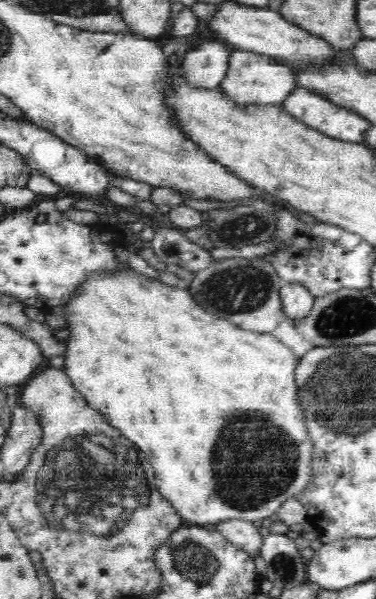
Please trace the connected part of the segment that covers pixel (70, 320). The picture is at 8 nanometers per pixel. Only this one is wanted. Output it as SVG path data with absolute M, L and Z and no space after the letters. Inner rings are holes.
M127 273L126 276L127 278L95 278L95 282L87 284L82 293L73 297L65 306L70 344L67 356L64 357L67 360L64 372L71 376L71 383L87 402L107 416L111 426L119 428L123 436L131 438L137 448L143 450L151 459L158 492L171 504L172 509L186 525L214 527L227 521L265 520L279 511L287 500L297 498L303 493L314 477L316 450L311 432L305 426L305 410L301 410L303 406L299 396L302 394L302 388L299 388L298 372L295 372L302 365L299 362L302 362L303 357L297 356L272 333L259 334L253 330L243 330L241 326L235 326L235 323L207 312L193 301L185 289L159 284L159 281L148 279L141 273ZM239 442L245 448L215 448L215 446L239 446Z

